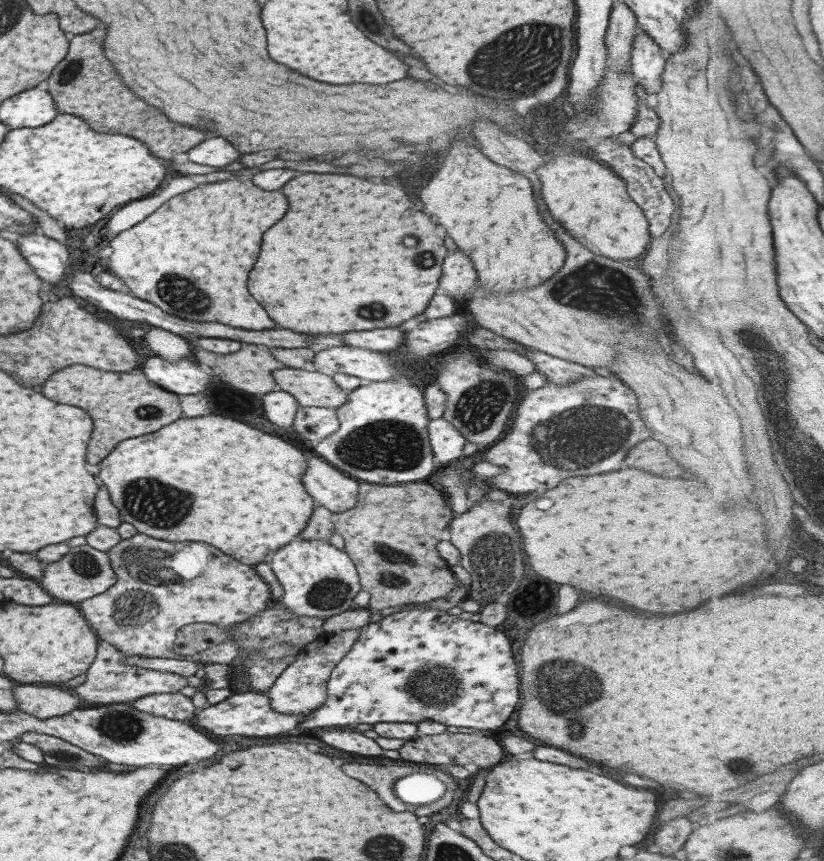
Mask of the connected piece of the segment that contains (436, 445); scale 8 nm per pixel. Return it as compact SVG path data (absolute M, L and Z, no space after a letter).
M442 416L428 420L426 429L432 455L437 458L437 467L445 467L449 462L461 459L466 440Z

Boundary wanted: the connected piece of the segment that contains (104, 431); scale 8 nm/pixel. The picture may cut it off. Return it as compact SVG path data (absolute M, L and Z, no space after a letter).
M67 366L53 372L41 386L41 394L59 404L71 404L83 409L93 422L93 432L87 442L85 462L97 464L109 454L117 442L159 430L161 426L181 418L179 400L175 394L161 390L141 372L107 372L89 366Z

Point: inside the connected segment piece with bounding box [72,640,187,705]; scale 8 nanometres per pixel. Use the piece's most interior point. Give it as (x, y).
(109, 680)

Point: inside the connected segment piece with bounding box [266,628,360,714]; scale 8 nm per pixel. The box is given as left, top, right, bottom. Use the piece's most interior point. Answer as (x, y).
(301, 687)

